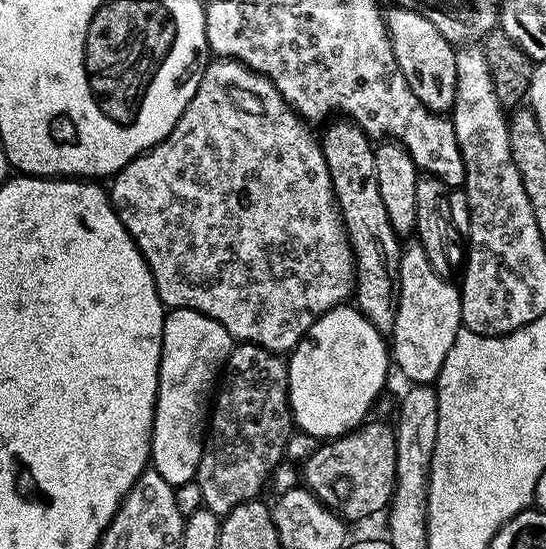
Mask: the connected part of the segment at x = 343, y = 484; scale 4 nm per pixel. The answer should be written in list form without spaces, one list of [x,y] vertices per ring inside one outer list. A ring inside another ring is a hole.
[[[391,422],[388,423],[368,423],[356,428],[354,431],[348,432],[347,435],[341,435],[339,439],[334,439],[325,442],[323,445],[317,446],[316,450],[308,456],[302,463],[302,483],[307,490],[311,491],[325,507],[330,508],[335,515],[340,516],[345,521],[351,521],[351,519],[368,519],[371,515],[376,515],[385,510],[391,504],[392,493],[396,490],[396,433]]]

